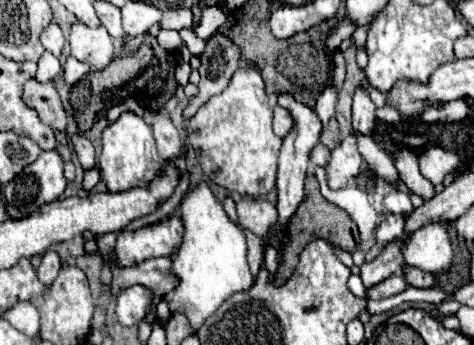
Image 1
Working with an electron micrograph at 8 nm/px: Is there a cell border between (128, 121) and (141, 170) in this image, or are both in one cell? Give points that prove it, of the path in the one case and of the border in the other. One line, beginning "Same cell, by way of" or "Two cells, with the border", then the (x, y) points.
Same cell, by way of (138, 167)

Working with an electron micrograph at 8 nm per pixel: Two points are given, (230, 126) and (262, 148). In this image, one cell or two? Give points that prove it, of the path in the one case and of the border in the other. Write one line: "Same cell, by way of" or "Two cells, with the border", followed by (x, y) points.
Same cell, by way of (246, 137)

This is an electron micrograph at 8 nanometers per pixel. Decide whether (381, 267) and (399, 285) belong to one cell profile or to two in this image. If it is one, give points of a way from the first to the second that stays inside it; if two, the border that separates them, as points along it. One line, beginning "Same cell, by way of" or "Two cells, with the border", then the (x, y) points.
Two cells, with the border (367, 290), (373, 288), (374, 285), (380, 284), (383, 280), (387, 280), (389, 276), (404, 275)

